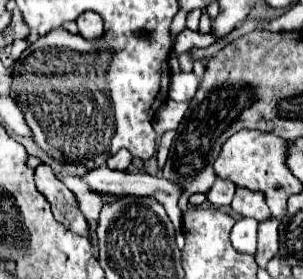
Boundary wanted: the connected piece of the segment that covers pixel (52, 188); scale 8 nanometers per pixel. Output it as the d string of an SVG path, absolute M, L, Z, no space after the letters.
M45 163L35 167L35 185L51 203L53 215L59 223L63 223L69 231L77 235L87 235L87 221L79 209L75 195L53 175L53 169Z

